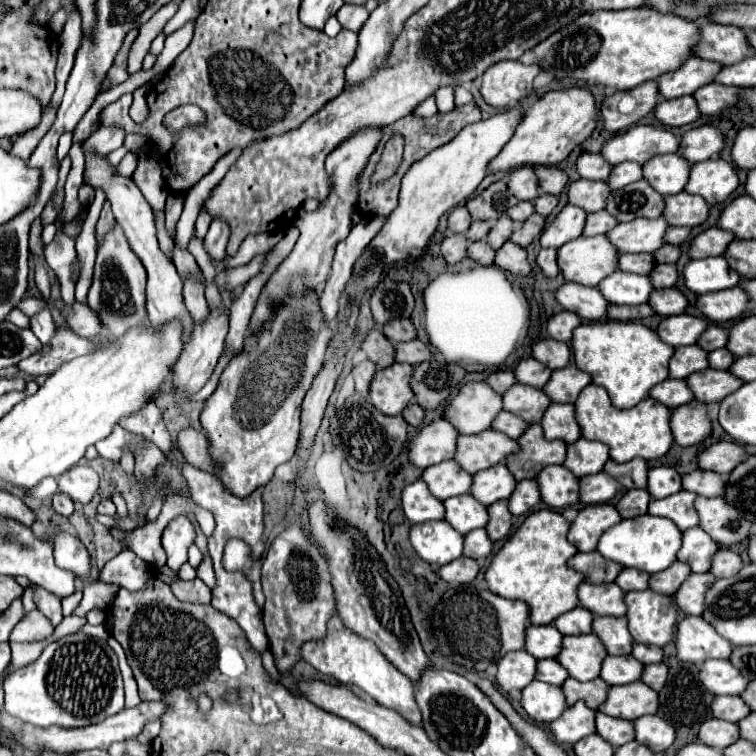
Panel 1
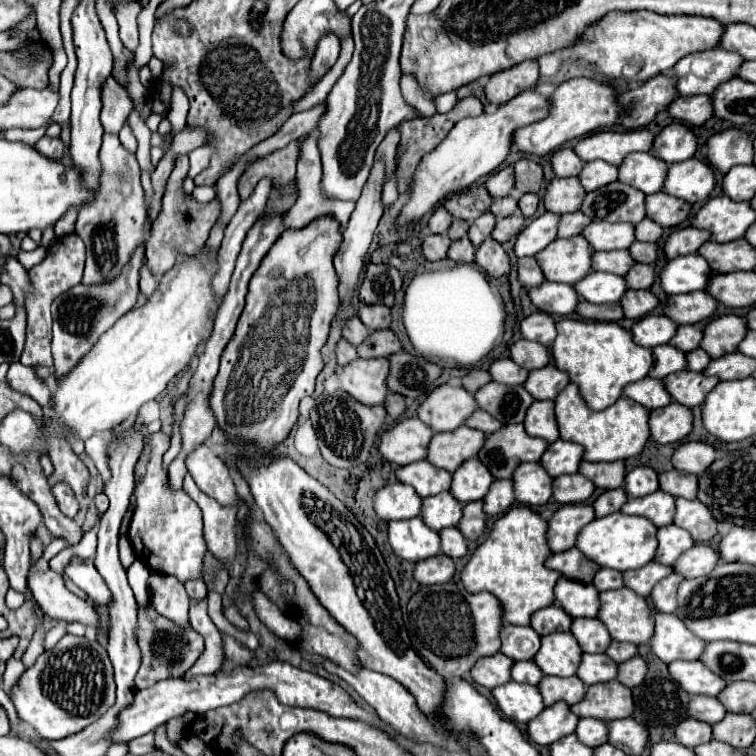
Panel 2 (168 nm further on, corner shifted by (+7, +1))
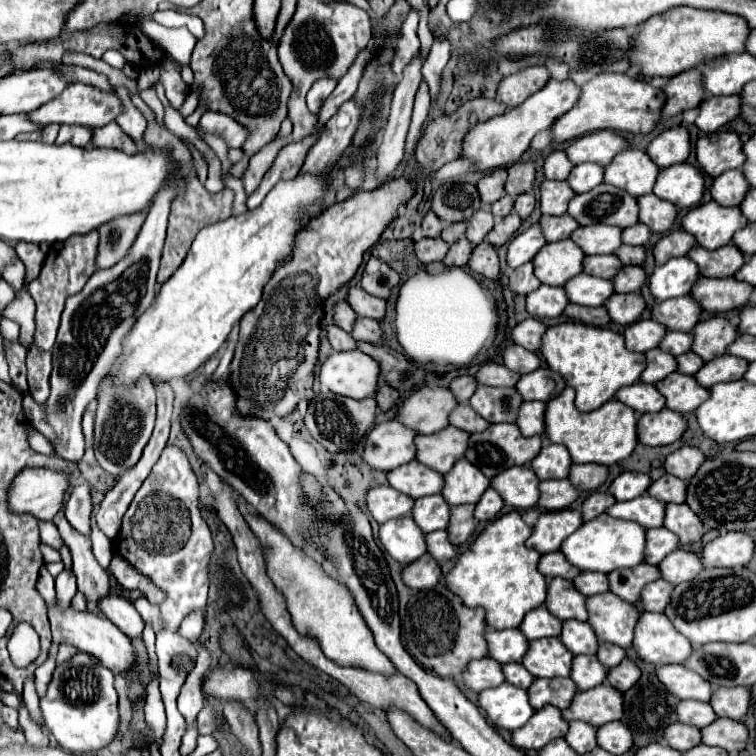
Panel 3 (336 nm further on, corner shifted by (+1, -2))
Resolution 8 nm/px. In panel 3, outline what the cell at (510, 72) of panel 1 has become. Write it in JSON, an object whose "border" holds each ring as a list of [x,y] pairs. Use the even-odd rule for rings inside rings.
{"border":[[[533,65],[527,67],[519,73],[513,73],[509,77],[505,77],[499,83],[497,89],[497,97],[507,105],[507,107],[517,107],[521,105],[527,97],[531,97],[533,93],[537,93],[539,89],[545,87],[545,83],[549,81],[551,73],[545,65]]]}

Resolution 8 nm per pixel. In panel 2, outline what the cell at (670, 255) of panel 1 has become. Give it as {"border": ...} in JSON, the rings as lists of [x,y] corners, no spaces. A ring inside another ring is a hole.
{"border":[[[635,242],[629,252],[633,254],[633,258],[637,262],[643,264],[653,264],[657,260],[657,244],[649,244],[649,242]]]}

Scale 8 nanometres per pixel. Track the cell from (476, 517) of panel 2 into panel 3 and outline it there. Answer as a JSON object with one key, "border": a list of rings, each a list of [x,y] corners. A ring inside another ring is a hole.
{"border":[[[455,505],[451,507],[451,519],[447,525],[447,535],[453,545],[465,543],[475,529],[475,517],[473,517],[475,505]]]}

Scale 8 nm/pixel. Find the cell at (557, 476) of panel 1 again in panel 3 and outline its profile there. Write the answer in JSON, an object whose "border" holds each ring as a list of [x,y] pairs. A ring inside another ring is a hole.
{"border":[[[511,467],[491,479],[491,489],[495,489],[503,503],[509,507],[529,509],[537,505],[539,479],[529,467]]]}

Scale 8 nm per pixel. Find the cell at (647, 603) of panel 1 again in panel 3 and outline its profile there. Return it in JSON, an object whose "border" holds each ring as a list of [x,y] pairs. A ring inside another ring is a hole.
{"border":[[[607,591],[587,597],[585,607],[589,613],[587,623],[599,641],[609,641],[623,649],[631,647],[635,621],[639,619],[639,611],[631,603]]]}

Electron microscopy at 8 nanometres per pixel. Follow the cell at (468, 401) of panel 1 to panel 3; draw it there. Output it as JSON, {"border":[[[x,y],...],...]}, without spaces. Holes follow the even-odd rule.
{"border":[[[423,385],[411,393],[397,409],[397,419],[417,433],[435,433],[449,425],[447,417],[457,401],[449,389]]]}

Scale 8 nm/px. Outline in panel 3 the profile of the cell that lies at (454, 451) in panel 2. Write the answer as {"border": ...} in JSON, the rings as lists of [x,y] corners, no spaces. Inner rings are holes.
{"border":[[[451,425],[447,429],[441,429],[439,433],[417,435],[415,437],[415,447],[417,447],[415,459],[443,475],[451,469],[451,465],[455,465],[455,461],[463,457],[467,449],[467,437],[469,437],[467,431],[455,429]]]}

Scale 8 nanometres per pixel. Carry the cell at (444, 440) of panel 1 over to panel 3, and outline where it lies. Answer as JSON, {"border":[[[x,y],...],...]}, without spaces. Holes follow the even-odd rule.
{"border":[[[395,419],[377,423],[365,439],[363,461],[375,471],[389,471],[409,463],[415,459],[415,435],[413,429]]]}

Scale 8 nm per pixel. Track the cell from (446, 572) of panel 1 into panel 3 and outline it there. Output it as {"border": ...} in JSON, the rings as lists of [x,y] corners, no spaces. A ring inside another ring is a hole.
{"border":[[[427,553],[419,557],[419,561],[413,561],[407,567],[403,567],[401,571],[403,583],[411,589],[431,589],[431,585],[437,585],[439,577],[439,563],[433,557],[427,557]]]}

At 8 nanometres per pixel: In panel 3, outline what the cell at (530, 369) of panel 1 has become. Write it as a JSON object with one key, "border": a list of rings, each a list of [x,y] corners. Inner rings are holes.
{"border":[[[485,363],[477,373],[475,373],[477,383],[489,385],[489,387],[513,387],[519,379],[519,373],[509,371],[507,367],[499,363]]]}

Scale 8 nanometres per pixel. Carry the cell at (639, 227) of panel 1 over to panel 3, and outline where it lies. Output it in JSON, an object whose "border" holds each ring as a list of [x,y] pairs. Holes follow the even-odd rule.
{"border":[[[603,223],[577,227],[571,233],[571,241],[583,249],[585,255],[605,255],[613,253],[621,245],[621,229]]]}

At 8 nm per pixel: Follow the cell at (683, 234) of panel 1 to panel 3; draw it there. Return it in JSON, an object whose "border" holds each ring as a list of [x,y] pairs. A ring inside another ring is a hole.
{"border":[[[635,223],[621,231],[621,239],[627,245],[645,245],[649,241],[649,235],[651,235],[651,231],[641,223]]]}

